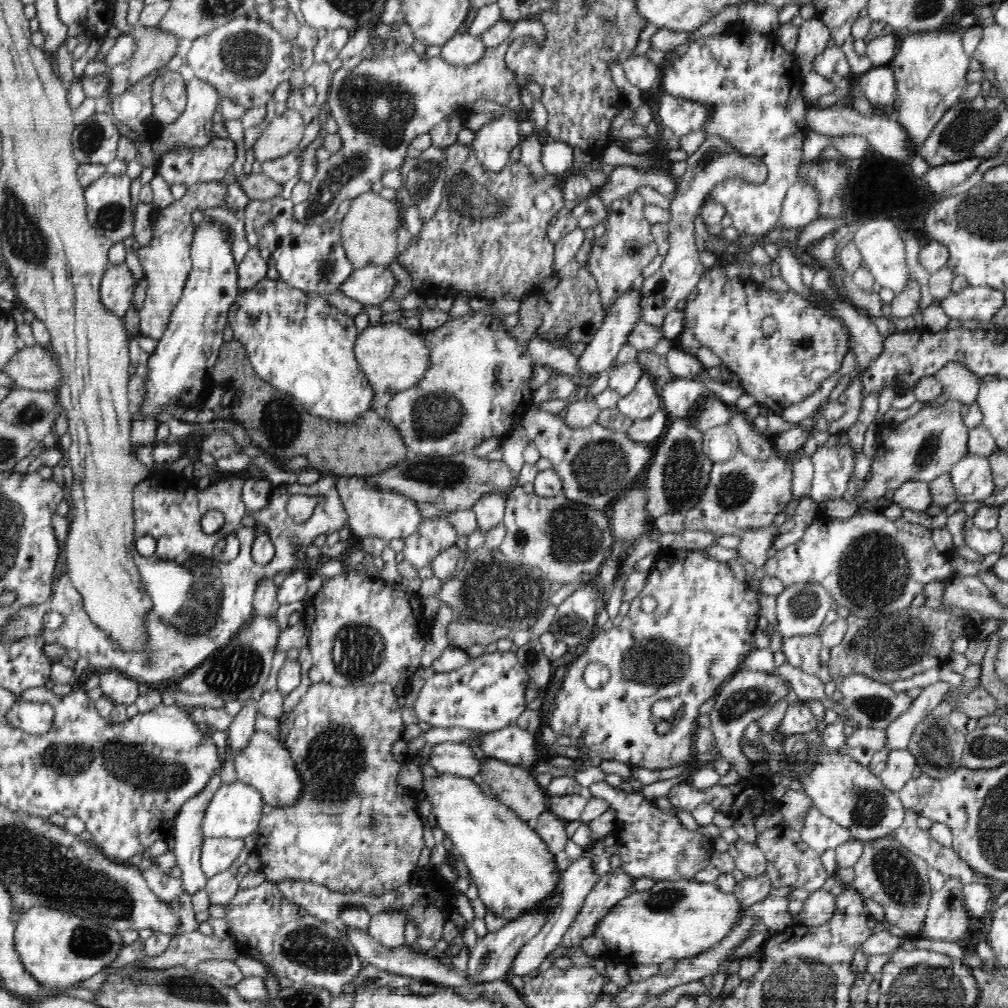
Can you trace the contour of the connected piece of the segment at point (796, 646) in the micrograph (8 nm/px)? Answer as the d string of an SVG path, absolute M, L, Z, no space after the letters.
M815 633L804 637L784 638L781 651L785 654L788 664L802 671L815 675L820 680L833 687L842 682L842 677L832 677L828 667L819 662L819 652L822 647L821 638Z

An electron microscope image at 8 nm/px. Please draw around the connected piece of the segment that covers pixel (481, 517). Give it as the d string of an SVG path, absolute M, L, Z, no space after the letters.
M512 490L488 492L476 501L472 509L476 513L477 528L480 529L480 532L486 533L488 530L492 530L494 526L498 526L500 522L503 522L506 499L510 492Z

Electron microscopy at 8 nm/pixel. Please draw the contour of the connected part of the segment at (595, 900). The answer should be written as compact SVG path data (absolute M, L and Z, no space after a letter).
M621 868L610 869L606 875L601 876L563 936L566 946L578 948L580 940L592 936L596 923L616 906L617 902L634 893L632 880Z

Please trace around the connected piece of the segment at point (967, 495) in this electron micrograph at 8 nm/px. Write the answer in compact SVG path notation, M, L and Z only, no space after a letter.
M968 453L954 463L949 472L957 500L978 502L993 493L993 474L987 457Z

